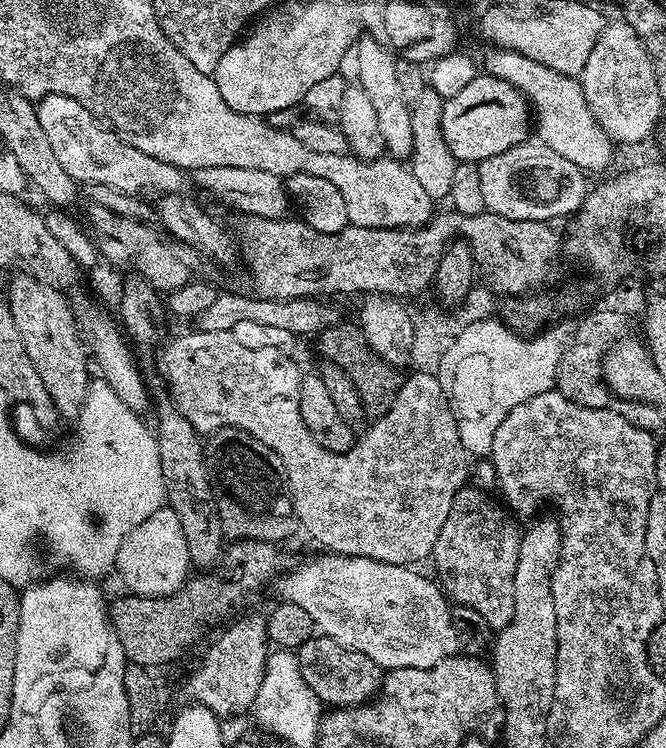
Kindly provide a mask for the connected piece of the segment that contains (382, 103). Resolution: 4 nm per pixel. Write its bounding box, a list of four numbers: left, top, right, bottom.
[354,35,414,158]

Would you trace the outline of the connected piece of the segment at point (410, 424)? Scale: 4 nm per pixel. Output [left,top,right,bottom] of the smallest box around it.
[160,330,470,566]

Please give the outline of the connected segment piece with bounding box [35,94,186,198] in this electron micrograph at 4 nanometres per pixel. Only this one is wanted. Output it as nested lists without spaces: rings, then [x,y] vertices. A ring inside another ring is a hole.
[[[50,94],[38,101],[35,110],[62,170],[81,185],[105,184],[124,196],[152,195],[153,198],[185,191],[185,169],[175,168],[150,154],[142,154],[142,150],[134,146],[123,144],[94,114],[90,114],[90,110],[86,110],[86,106],[82,106],[82,102],[66,98],[66,94]]]

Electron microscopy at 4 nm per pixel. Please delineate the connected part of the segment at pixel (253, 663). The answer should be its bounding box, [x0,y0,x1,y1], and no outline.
[180,613,270,720]

